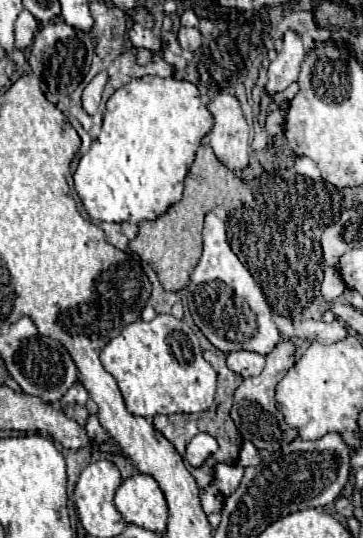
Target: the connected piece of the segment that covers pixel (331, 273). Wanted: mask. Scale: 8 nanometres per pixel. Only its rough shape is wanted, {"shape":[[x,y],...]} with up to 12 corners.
{"shape":[[335,268],[325,270],[321,296],[337,300],[345,292],[345,282]]}

